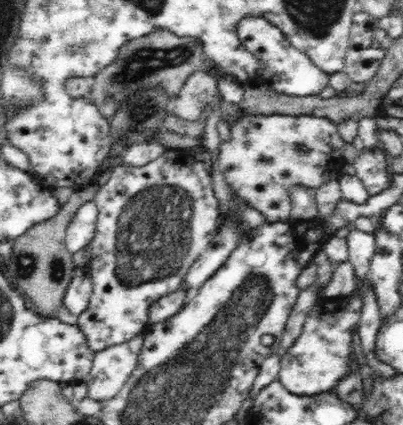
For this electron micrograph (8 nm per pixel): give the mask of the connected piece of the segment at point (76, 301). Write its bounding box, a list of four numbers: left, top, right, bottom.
[63,264,93,316]

